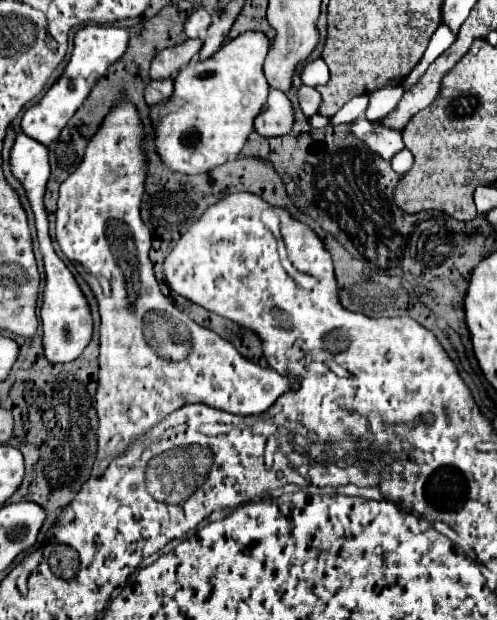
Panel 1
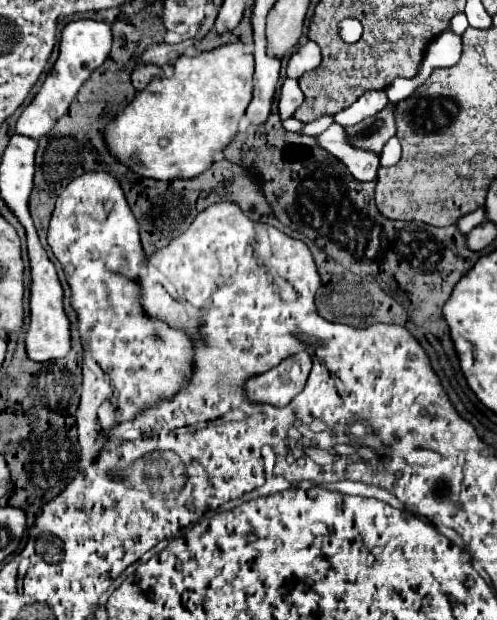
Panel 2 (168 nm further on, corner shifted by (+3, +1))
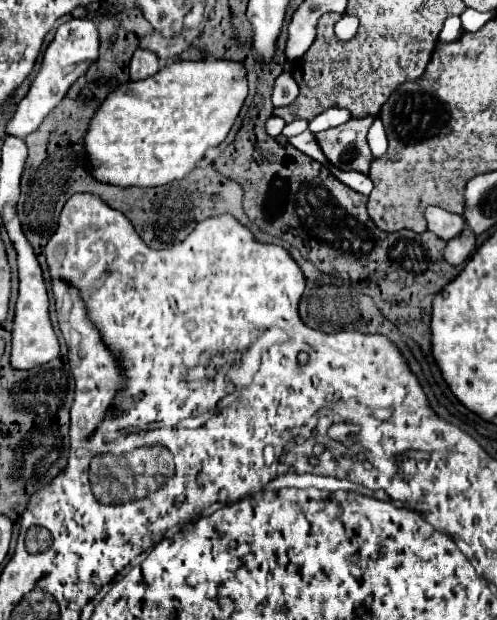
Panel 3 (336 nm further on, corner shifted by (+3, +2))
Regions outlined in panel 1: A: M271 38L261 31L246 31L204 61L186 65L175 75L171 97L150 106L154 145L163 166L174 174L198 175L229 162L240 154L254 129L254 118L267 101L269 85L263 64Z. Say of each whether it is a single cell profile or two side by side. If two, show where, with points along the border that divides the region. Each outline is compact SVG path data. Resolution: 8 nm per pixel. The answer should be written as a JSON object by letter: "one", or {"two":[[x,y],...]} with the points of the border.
{"A":"one"}

